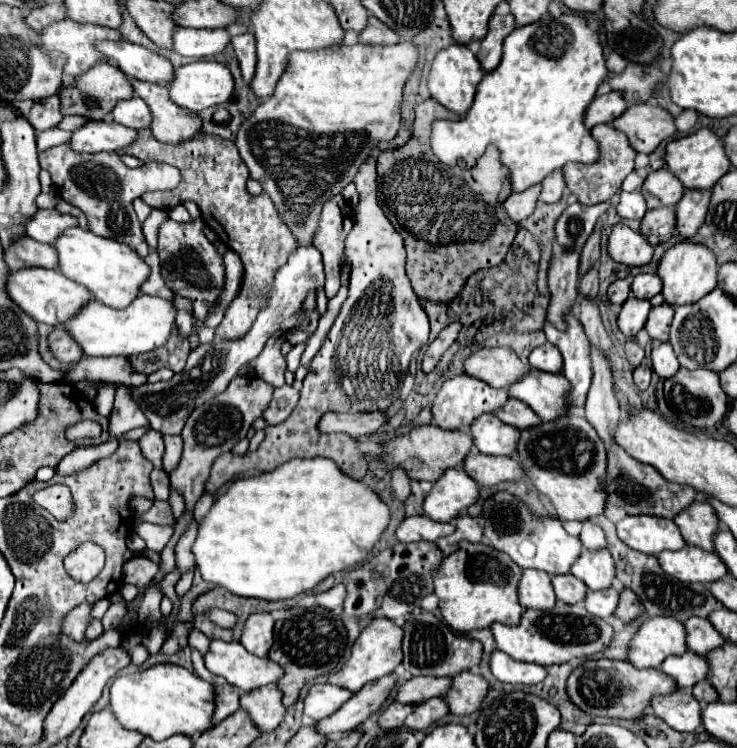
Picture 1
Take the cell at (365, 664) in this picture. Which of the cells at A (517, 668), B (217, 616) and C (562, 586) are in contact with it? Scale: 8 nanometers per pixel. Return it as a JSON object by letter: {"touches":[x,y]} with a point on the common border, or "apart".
{"A":"apart","B":"apart","C":"apart"}

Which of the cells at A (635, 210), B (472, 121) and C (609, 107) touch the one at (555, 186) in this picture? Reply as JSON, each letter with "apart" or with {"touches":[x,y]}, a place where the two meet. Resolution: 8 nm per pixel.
{"A":"apart","B":{"touches":[548,174]},"C":"apart"}

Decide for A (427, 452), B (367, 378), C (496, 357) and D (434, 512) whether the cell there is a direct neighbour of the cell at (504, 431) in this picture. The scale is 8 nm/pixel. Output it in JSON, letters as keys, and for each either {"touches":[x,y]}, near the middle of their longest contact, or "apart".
{"A":{"touches":[471,438]},"B":"apart","C":"apart","D":"apart"}

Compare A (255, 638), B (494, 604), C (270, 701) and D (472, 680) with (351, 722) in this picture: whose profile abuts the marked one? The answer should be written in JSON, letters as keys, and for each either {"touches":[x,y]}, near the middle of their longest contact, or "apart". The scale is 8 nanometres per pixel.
{"A":"apart","B":"apart","C":"apart","D":"apart"}

